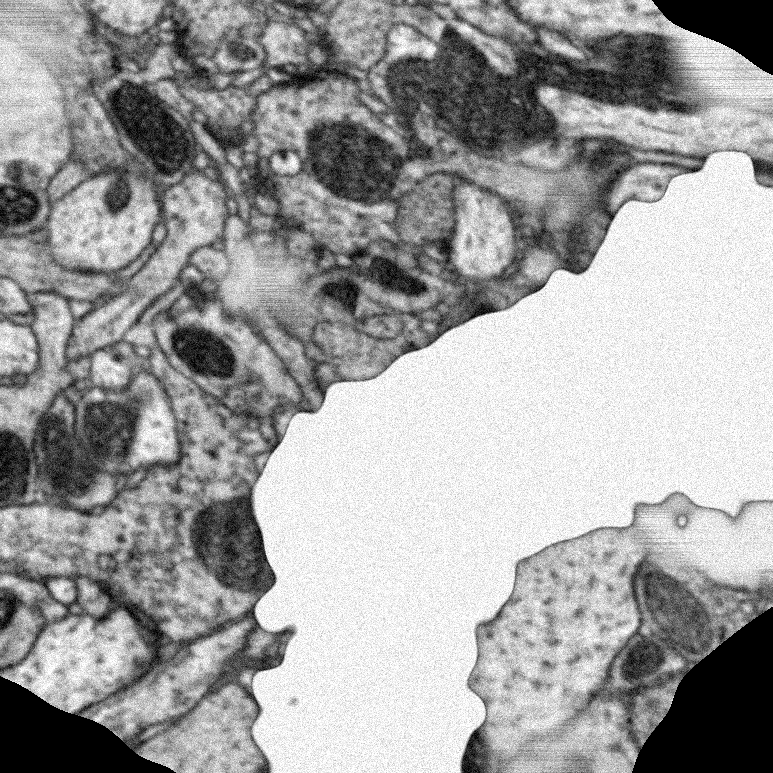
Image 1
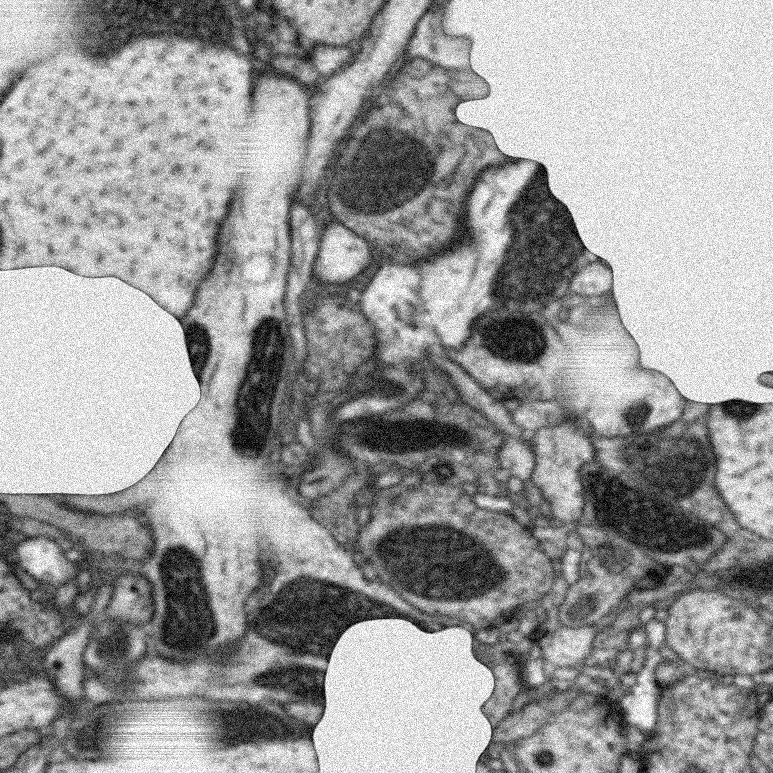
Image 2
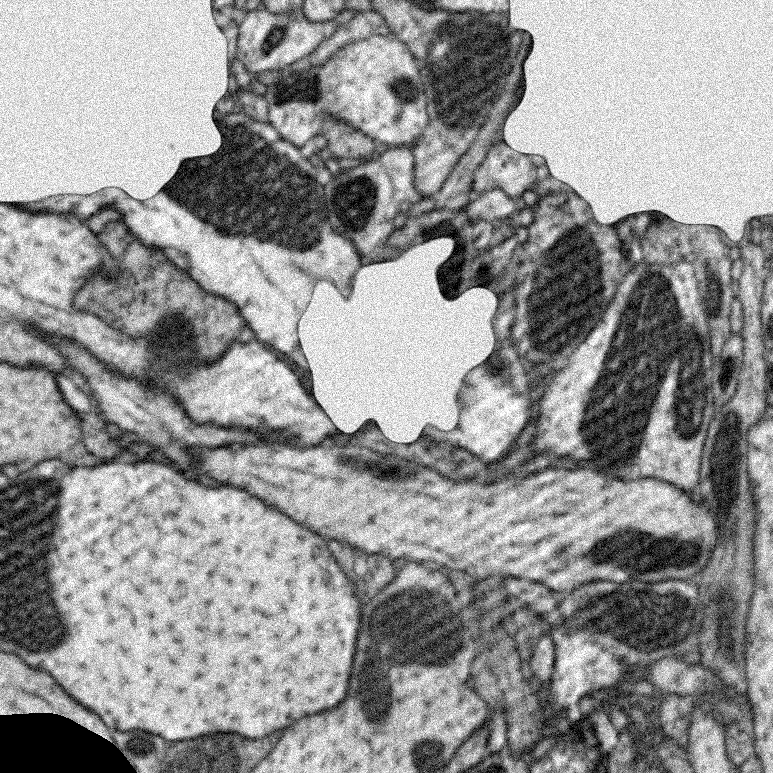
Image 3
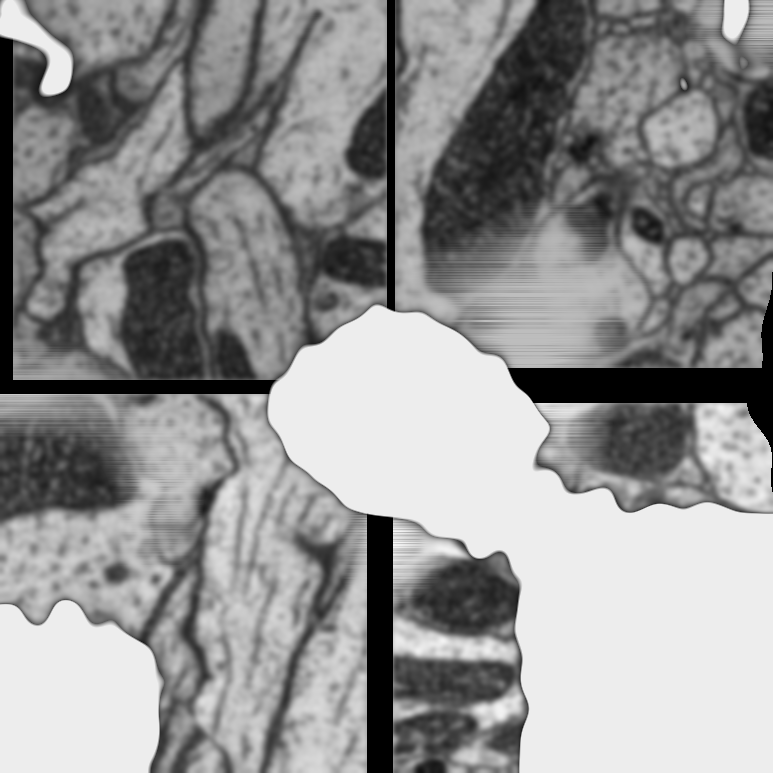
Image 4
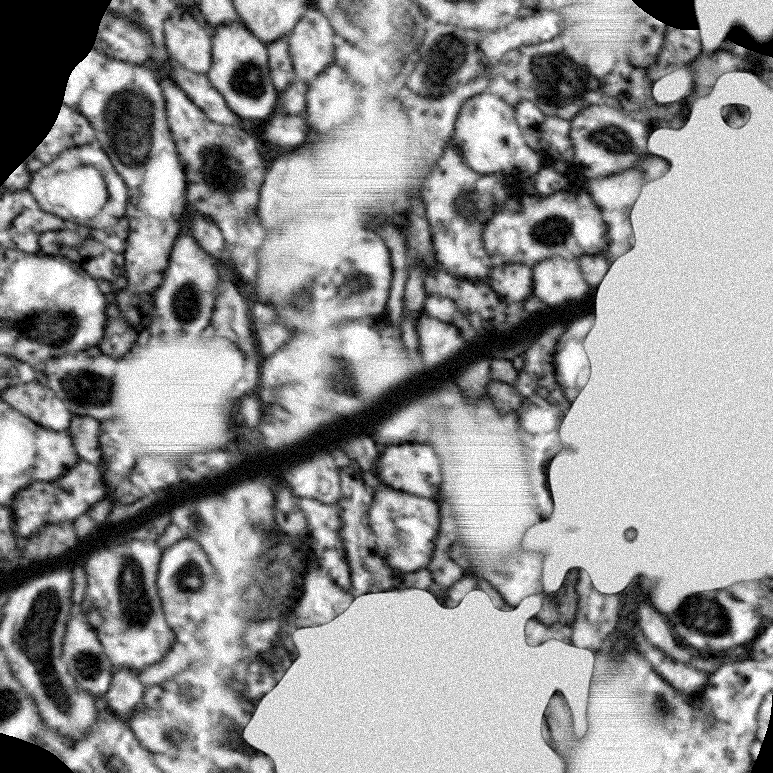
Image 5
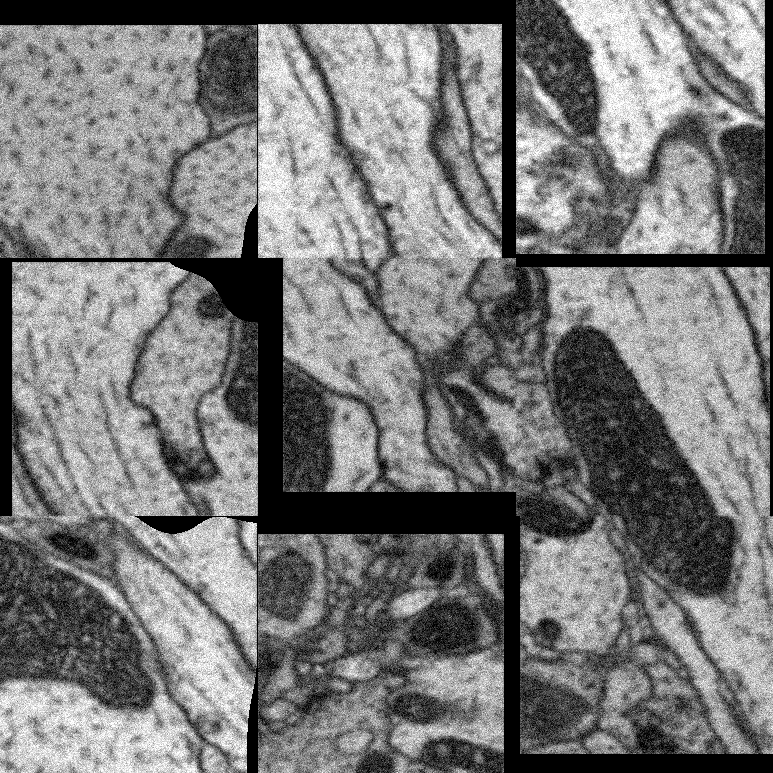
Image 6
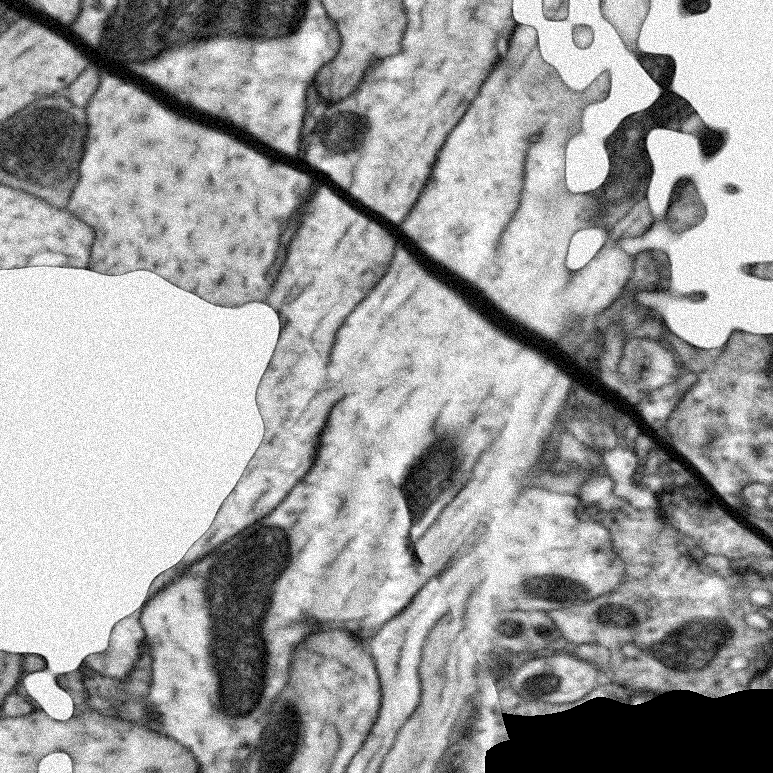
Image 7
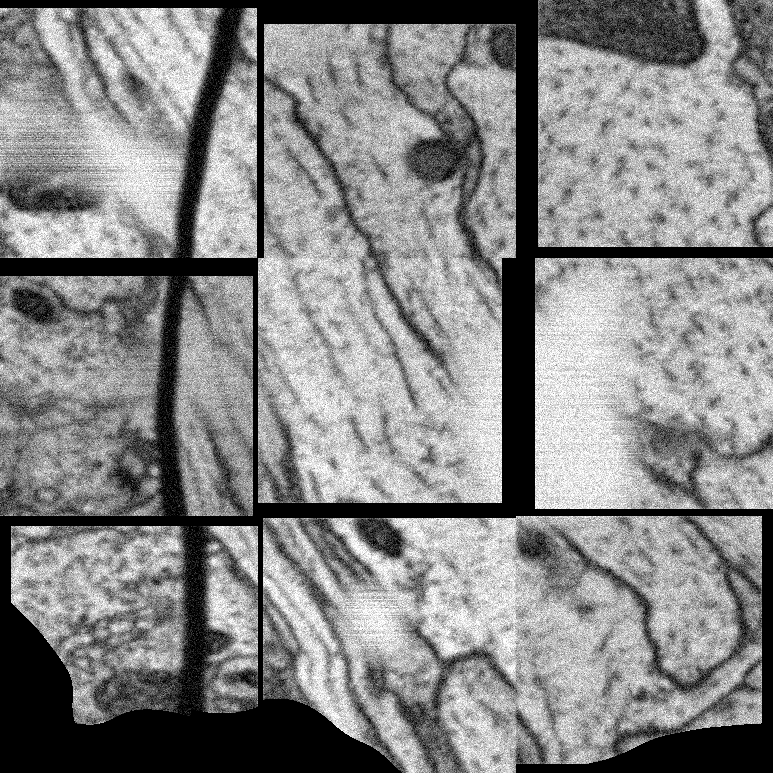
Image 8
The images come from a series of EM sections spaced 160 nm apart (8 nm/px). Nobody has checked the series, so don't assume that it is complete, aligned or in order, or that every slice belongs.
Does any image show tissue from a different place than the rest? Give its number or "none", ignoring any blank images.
5

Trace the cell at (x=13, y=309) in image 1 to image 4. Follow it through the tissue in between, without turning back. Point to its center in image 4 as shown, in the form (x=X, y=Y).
(x=688, y=256)

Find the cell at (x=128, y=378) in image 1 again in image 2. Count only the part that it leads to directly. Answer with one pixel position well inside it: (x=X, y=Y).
(x=594, y=280)

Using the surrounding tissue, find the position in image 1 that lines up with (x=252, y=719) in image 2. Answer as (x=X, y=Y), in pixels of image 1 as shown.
(x=584, y=41)

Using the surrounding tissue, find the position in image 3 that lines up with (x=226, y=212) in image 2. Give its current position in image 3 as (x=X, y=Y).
(x=208, y=503)

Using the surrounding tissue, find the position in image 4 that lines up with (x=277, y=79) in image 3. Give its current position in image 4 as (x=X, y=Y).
(x=586, y=218)

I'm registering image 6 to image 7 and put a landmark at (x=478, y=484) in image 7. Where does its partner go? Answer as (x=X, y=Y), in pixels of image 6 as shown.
(x=523, y=100)

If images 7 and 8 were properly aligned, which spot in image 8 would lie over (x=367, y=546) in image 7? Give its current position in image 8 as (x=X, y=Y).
(x=444, y=542)

